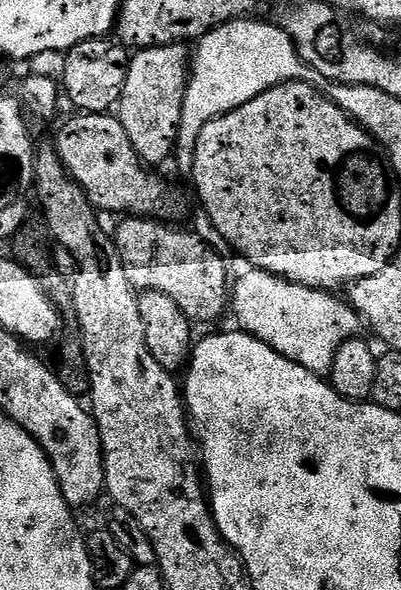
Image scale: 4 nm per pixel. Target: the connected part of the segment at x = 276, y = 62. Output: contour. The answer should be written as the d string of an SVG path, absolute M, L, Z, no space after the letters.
M254 18L235 19L232 23L221 25L215 31L211 31L204 39L198 40L194 44L193 54L189 59L189 74L187 77L187 88L183 91L183 108L181 109L181 119L179 121L179 142L177 144L177 159L183 169L190 168L195 150L195 142L201 133L201 129L209 121L253 101L261 92L275 87L278 83L290 83L298 81L300 83L314 84L317 76L315 71L305 65L299 59L299 54L295 51L295 44L283 31L282 27L271 23L254 23Z

